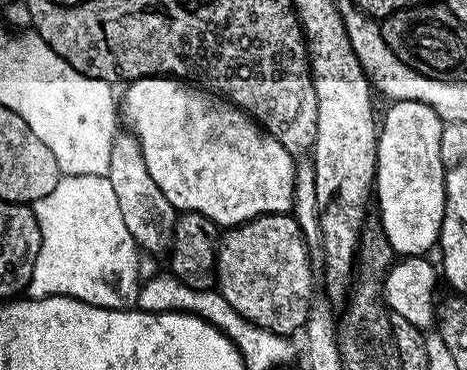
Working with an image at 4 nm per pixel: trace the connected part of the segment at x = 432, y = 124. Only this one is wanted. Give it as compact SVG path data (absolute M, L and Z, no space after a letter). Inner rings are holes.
M395 101L388 112L383 112L382 122L378 127L376 141L376 186L374 203L380 206L378 218L386 233L386 241L400 257L424 257L428 250L435 248L440 242L440 230L444 220L446 193L444 192L444 176L446 169L442 165L442 157L438 157L438 145L442 138L444 120L422 101Z

